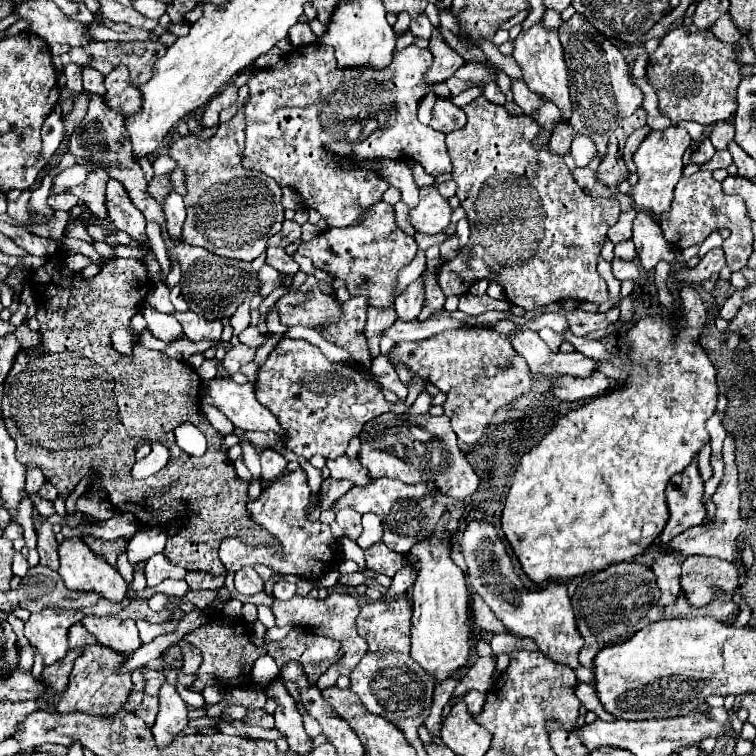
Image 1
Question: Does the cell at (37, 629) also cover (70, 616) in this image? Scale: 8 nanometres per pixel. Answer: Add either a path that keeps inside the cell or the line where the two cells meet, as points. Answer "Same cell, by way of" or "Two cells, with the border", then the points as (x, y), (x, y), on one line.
Same cell, by way of (53, 621)

